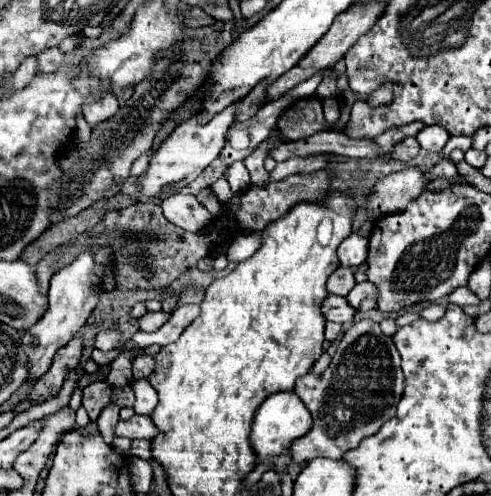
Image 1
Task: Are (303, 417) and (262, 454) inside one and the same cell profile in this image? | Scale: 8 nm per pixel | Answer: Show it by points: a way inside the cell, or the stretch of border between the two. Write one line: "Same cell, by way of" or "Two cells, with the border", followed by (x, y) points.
Same cell, by way of (294, 414), (278, 435), (264, 439)

